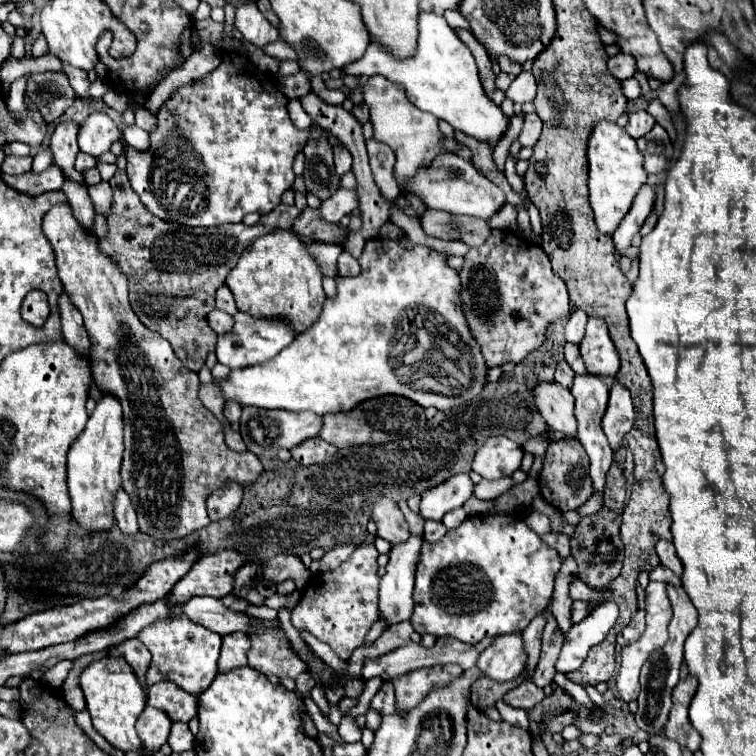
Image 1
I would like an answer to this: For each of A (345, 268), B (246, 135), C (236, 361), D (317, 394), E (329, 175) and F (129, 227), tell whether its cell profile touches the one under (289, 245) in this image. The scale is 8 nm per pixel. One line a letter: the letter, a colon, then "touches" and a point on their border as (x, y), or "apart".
A: apart
B: apart
C: touches (269, 318)
D: touches (316, 318)
E: apart
F: touches (250, 244)

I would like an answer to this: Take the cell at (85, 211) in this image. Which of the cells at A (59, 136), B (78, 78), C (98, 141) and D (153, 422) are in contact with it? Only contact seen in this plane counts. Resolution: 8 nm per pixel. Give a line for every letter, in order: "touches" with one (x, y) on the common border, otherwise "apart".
A: touches (76, 181)
B: apart
C: apart
D: touches (78, 220)

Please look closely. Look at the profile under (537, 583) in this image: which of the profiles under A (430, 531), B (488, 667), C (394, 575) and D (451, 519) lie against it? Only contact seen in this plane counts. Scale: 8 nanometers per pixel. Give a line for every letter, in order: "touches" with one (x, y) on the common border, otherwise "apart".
A: touches (436, 540)
B: touches (506, 632)
C: touches (414, 580)
D: touches (457, 525)

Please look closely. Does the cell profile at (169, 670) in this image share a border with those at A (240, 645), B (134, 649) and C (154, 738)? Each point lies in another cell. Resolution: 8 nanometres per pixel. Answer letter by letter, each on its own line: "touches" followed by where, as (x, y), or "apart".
A: touches (219, 654)
B: touches (150, 658)
C: apart

